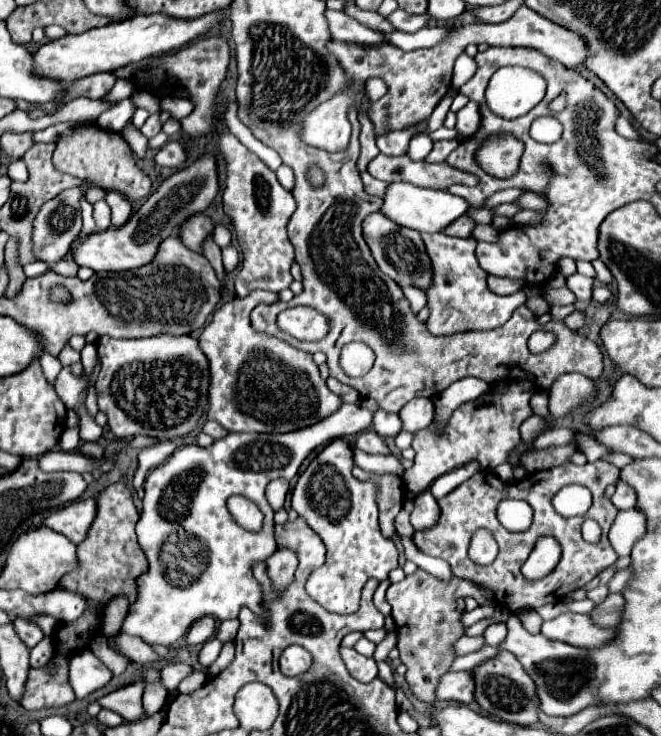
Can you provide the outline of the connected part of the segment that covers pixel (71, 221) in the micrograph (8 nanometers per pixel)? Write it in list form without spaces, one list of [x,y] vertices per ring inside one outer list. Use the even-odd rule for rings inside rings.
[[[77,186],[77,188],[69,188],[61,192],[59,196],[43,204],[41,212],[37,214],[33,222],[33,246],[35,246],[35,254],[39,260],[55,264],[69,252],[69,246],[81,232],[81,204],[79,202],[83,196],[85,196],[83,188]]]

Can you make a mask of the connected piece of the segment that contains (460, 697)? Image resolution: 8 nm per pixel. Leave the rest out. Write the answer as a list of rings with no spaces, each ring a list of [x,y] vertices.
[[[471,670],[445,674],[437,686],[437,698],[471,704],[473,702],[473,674],[471,674]]]

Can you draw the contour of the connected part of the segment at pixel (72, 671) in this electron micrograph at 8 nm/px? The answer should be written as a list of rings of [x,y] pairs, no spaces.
[[[89,650],[74,654],[69,663],[69,683],[77,698],[85,698],[91,692],[103,688],[111,680],[111,670]]]

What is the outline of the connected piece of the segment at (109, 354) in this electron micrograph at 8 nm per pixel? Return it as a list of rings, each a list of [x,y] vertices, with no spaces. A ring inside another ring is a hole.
[[[101,336],[97,340],[97,352],[101,356],[101,372],[97,378],[99,410],[109,416],[111,432],[117,438],[151,436],[159,440],[171,440],[185,436],[197,428],[199,418],[205,414],[209,400],[209,360],[201,352],[197,338],[193,336],[149,336],[133,340],[115,340]]]

